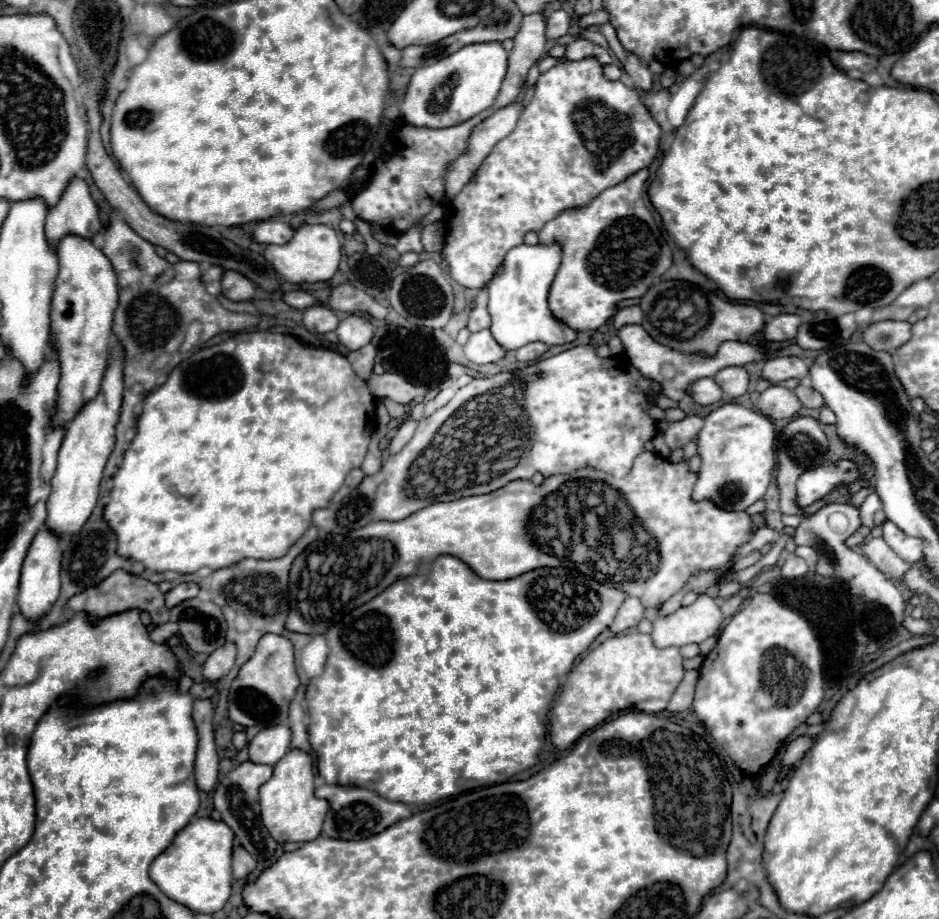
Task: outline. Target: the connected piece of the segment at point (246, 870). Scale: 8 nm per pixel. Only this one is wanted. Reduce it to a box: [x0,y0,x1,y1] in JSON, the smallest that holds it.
[232,846,256,880]

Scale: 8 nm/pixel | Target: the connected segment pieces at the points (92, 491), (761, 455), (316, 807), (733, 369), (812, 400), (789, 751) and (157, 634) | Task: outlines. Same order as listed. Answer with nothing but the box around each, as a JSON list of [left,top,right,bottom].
[[46,346,122,538],[692,404,776,512],[260,748,328,844],[714,366,750,398],[794,384,824,408],[782,736,814,766],[150,622,178,644]]

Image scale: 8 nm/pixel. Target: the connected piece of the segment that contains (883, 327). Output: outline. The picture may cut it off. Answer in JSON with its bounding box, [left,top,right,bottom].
[862,322,910,352]

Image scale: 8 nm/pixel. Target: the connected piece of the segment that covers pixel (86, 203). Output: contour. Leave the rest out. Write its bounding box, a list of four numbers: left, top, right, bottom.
[46,178,102,248]

